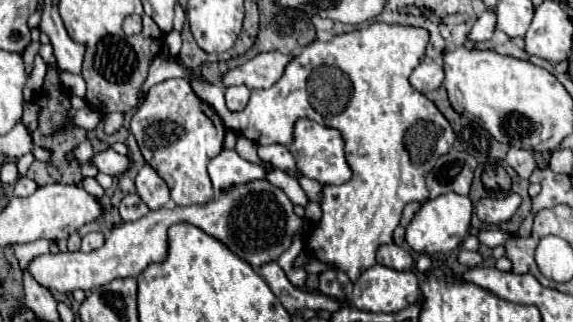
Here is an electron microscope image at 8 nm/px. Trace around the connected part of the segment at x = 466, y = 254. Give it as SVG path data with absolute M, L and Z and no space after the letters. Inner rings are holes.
M461 250L458 259L457 259L459 264L462 264L464 266L467 266L470 268L475 267L475 266L480 266L483 262L483 259L481 255L478 252L472 252L472 251L466 251L466 250Z

